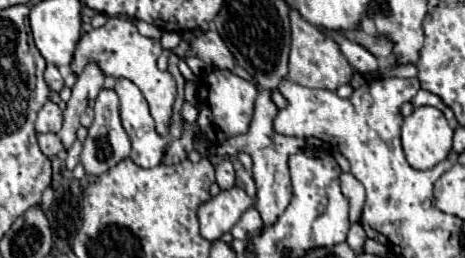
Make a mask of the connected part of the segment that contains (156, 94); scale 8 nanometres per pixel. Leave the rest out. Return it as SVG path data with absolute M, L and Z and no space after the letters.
M108 17L106 25L82 35L82 39L76 47L74 61L72 61L72 71L78 75L86 63L96 61L106 75L112 75L116 79L124 77L124 79L130 79L132 83L136 83L138 89L142 91L144 99L148 101L150 115L156 123L158 135L166 135L168 127L170 127L172 105L176 99L176 83L170 73L162 73L156 67L156 59L160 57L160 53L162 53L162 45L158 39L148 39L148 37L140 35L138 29L124 17Z

